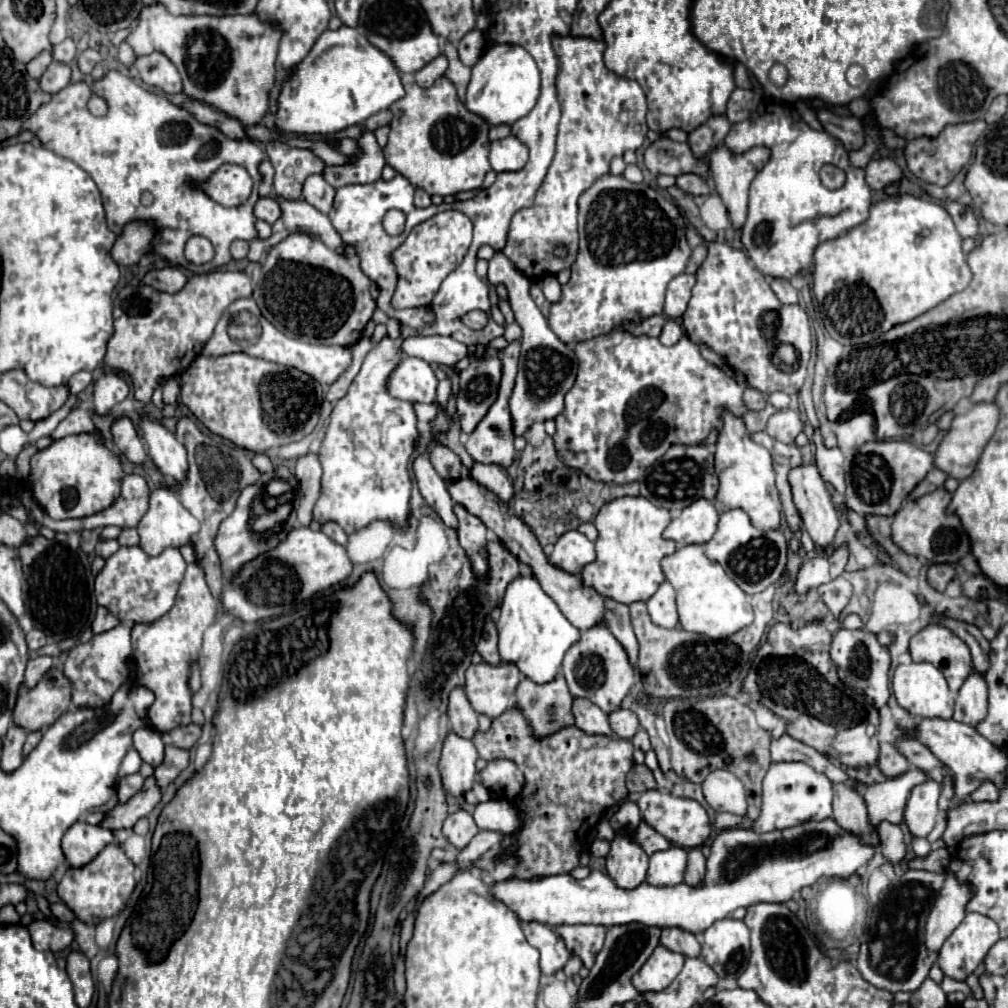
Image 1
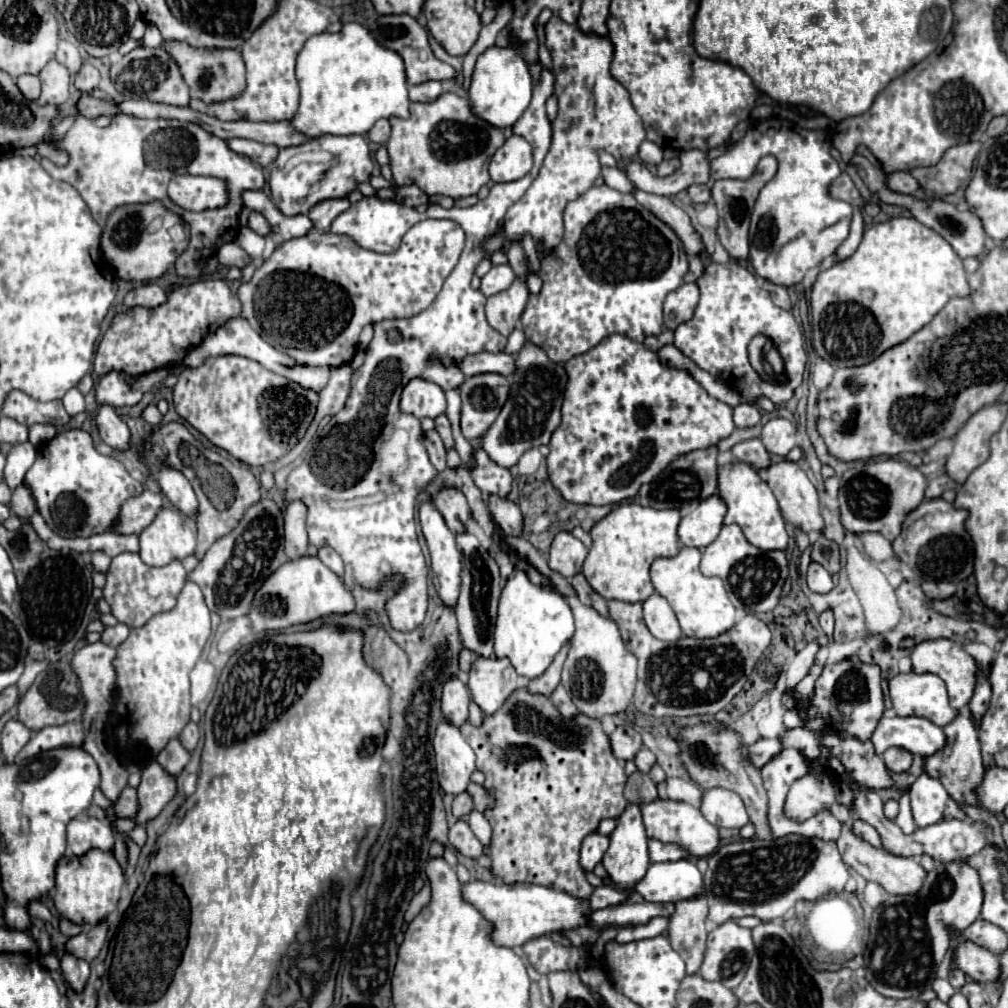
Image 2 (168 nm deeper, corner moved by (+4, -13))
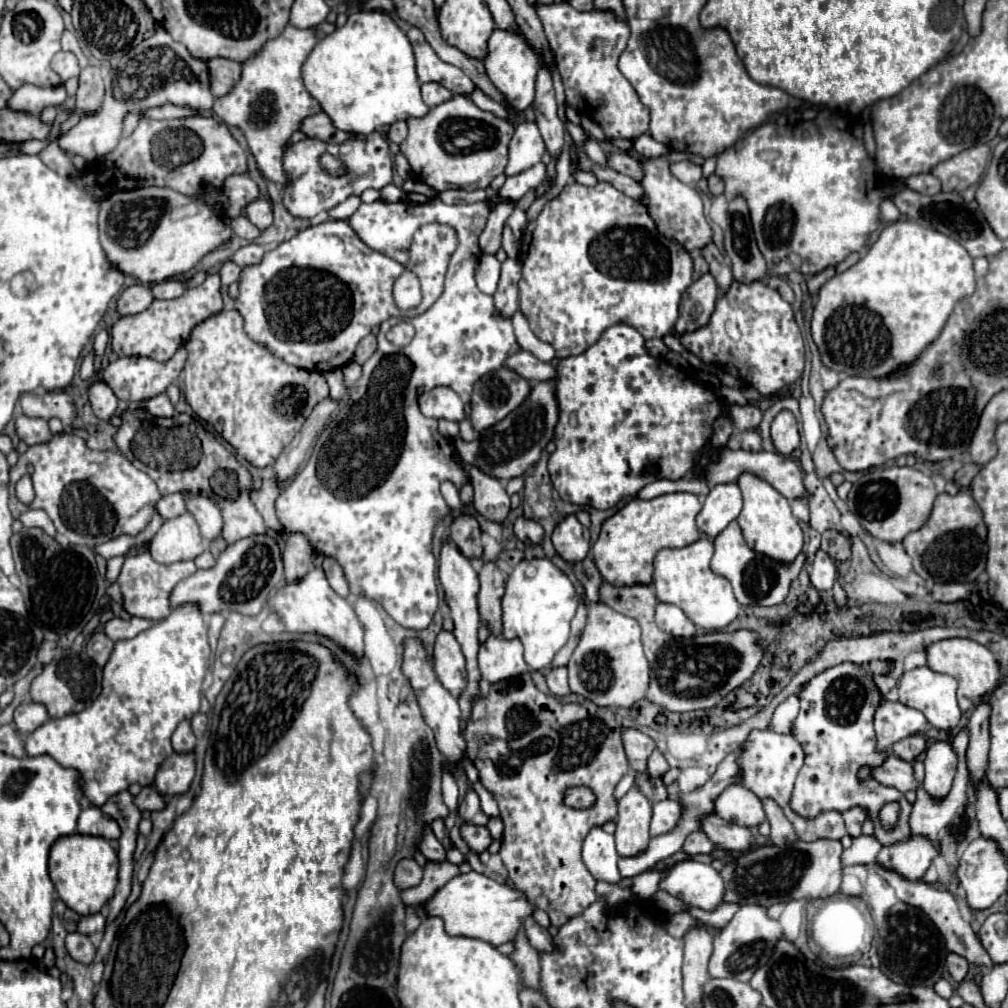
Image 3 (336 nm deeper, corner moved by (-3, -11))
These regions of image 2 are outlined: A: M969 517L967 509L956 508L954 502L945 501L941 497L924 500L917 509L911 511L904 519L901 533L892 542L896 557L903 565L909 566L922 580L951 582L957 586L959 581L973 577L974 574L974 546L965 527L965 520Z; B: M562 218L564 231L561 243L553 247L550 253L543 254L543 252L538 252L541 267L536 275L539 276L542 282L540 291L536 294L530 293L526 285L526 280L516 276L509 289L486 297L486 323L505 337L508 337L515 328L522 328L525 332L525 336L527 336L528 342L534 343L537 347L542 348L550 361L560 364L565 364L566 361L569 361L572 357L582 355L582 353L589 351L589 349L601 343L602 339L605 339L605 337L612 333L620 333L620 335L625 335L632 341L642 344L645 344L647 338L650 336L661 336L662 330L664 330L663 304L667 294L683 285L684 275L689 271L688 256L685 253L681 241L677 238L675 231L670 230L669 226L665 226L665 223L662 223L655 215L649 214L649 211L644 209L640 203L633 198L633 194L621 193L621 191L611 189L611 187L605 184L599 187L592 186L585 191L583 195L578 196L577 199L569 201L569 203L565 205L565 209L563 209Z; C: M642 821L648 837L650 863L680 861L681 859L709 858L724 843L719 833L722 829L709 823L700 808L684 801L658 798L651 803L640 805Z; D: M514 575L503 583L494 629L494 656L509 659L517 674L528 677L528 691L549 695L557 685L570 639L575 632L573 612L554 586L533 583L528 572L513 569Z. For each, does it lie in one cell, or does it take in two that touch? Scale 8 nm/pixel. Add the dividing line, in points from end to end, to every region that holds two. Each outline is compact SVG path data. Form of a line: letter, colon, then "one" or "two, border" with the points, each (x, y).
A: one
B: two, border (529, 292), (525, 306), (520, 314), (519, 326)
C: two, border (648, 838), (656, 838), (664, 842), (676, 842), (691, 856)
D: two, border (569, 640), (560, 647), (544, 671), (530, 680)

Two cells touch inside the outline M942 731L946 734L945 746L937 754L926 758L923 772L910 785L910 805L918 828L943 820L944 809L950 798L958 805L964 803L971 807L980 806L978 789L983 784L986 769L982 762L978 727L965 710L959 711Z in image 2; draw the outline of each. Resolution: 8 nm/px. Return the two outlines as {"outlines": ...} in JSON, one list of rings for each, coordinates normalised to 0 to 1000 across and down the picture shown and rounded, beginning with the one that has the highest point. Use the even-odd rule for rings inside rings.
{"outlines":[[[[951,705],[947,713],[935,722],[938,728],[938,738],[930,748],[921,750],[918,755],[917,765],[922,769],[932,772],[937,778],[938,784],[942,792],[949,798],[956,797],[963,801],[970,801],[970,783],[975,778],[977,761],[974,756],[970,721],[957,705]]],[[[916,764],[903,779],[903,799],[911,821],[936,813],[940,793],[942,793],[941,787],[932,772]]]]}

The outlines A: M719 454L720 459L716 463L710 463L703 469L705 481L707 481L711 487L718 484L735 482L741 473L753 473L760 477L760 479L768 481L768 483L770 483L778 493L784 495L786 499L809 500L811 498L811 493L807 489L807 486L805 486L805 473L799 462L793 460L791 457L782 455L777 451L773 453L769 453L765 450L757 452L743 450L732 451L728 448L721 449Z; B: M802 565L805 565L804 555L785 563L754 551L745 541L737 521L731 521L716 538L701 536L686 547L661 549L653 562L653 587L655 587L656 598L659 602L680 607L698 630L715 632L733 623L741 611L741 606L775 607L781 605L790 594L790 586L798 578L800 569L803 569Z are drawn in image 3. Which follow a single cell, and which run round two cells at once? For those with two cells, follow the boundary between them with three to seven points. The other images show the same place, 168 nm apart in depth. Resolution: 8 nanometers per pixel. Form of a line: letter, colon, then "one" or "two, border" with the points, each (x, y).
A: one
B: two, border (712, 539), (714, 551), (709, 566), (730, 583), (733, 595), (741, 605)

